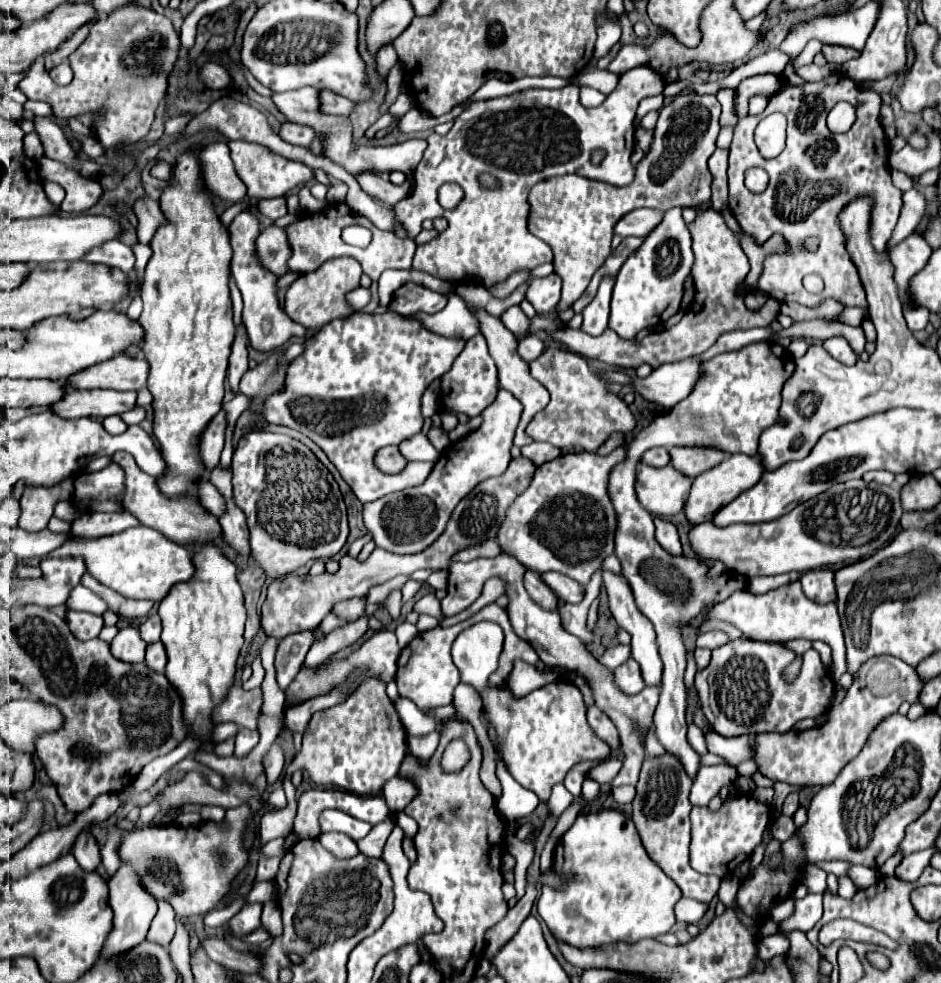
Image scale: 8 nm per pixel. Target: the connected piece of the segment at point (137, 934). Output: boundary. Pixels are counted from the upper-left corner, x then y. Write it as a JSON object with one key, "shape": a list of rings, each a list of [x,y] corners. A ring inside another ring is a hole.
{"shape":[[[121,862],[119,870],[109,878],[109,904],[115,912],[113,918],[113,930],[105,942],[105,948],[101,952],[101,958],[111,958],[113,954],[123,954],[145,940],[147,930],[151,926],[151,920],[157,914],[157,898],[149,892],[145,892],[145,886],[141,882],[141,876],[135,872],[131,862]]]}

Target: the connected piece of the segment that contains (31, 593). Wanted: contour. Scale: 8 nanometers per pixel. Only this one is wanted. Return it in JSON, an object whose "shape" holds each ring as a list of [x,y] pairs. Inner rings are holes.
{"shape":[[[45,558],[41,562],[43,576],[37,580],[13,582],[13,598],[19,604],[39,604],[43,608],[53,608],[65,604],[69,590],[81,584],[87,572],[83,558]]]}

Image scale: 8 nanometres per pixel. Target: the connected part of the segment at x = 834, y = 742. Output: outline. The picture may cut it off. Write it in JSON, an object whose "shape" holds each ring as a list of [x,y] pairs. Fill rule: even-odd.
{"shape":[[[893,656],[871,658],[853,676],[853,686],[845,694],[843,702],[829,710],[827,724],[803,732],[789,730],[785,734],[757,734],[751,738],[751,760],[757,764],[759,772],[771,780],[801,788],[827,786],[837,778],[845,764],[861,752],[861,746],[865,746],[877,722],[895,714],[901,702],[917,702],[921,688],[923,684],[919,682],[915,668],[907,666],[903,660]]]}

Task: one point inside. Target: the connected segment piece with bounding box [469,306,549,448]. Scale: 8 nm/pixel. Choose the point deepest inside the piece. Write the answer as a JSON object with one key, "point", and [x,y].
{"point":[514,376]}

